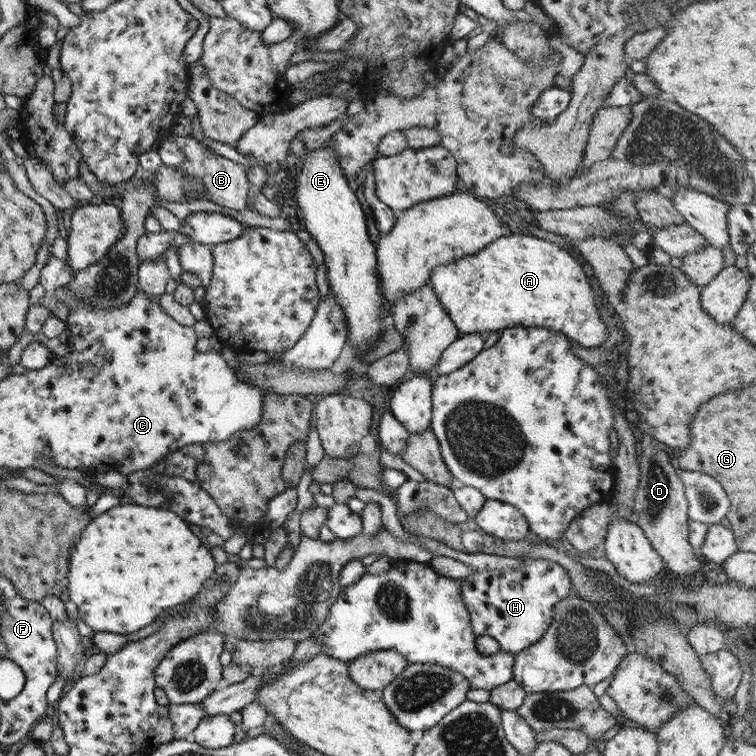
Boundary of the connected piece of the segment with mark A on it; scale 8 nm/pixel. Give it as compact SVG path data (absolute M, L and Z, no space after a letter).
M524 233L510 234L506 236L501 236L496 240L493 240L490 244L487 244L484 248L481 248L477 253L471 254L469 256L463 256L462 258L449 261L449 263L443 263L433 269L429 273L428 284L433 289L437 300L441 303L444 312L447 317L451 320L451 323L455 325L455 328L460 334L466 335L469 333L481 333L481 332L491 332L491 331L501 331L507 328L513 327L539 327L546 328L551 332L557 332L565 335L575 346L591 348L598 348L605 337L607 337L607 326L603 324L601 318L598 316L598 311L595 309L595 302L593 302L593 292L591 290L590 284L587 282L585 273L583 272L577 259L573 258L569 252L563 250L561 246L556 246L551 242L546 242L545 240L540 240L532 235L525 235Z

